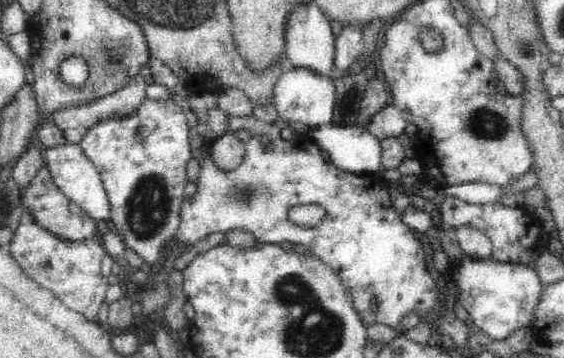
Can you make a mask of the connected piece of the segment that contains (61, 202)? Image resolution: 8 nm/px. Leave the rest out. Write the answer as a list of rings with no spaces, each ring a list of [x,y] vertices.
[[[46,165],[29,179],[25,188],[21,191],[21,203],[23,207],[26,207],[29,215],[32,215],[33,223],[56,236],[57,239],[69,243],[82,243],[84,240],[98,238],[96,220],[67,198],[66,194],[53,181]]]

